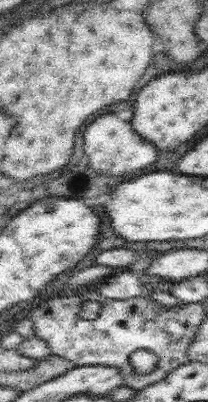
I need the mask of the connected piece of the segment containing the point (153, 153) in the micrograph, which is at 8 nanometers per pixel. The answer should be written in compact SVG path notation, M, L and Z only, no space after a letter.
M103 115L87 129L87 153L93 167L103 175L127 175L139 173L141 169L159 161L159 149L137 133L133 123L123 121L119 115Z

